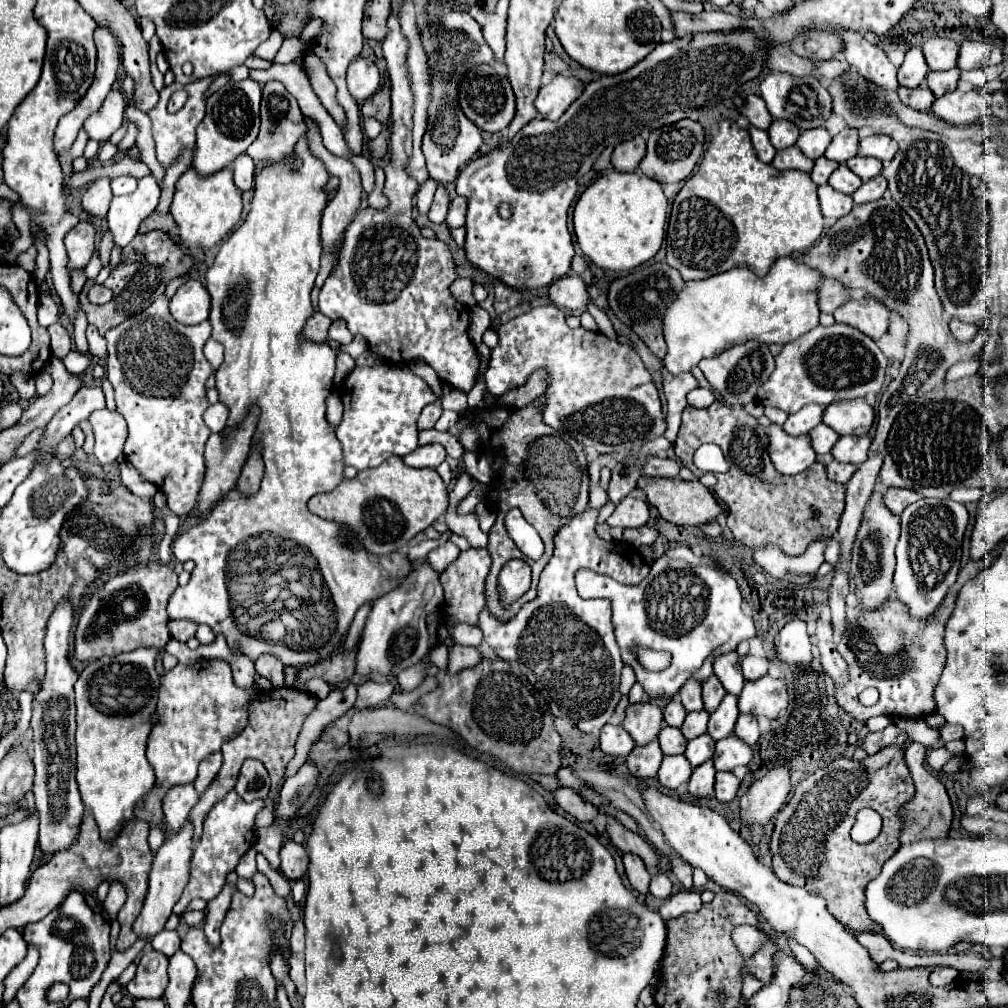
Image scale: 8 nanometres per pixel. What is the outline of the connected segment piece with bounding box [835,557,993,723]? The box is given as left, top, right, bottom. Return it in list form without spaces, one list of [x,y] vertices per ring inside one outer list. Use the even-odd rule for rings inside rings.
[[[987,557],[981,561],[971,559],[959,571],[957,581],[945,595],[941,607],[925,619],[911,617],[907,605],[901,603],[899,599],[887,599],[877,609],[863,609],[857,623],[847,625],[837,649],[849,665],[849,681],[845,685],[835,685],[835,699],[851,719],[865,723],[869,717],[875,715],[887,715],[897,719],[897,717],[925,717],[935,711],[933,691],[945,661],[943,621],[951,615],[953,601],[961,585],[991,563],[993,561],[987,561]],[[867,687],[875,687],[881,693],[881,699],[875,707],[863,707],[857,701],[857,695]]]

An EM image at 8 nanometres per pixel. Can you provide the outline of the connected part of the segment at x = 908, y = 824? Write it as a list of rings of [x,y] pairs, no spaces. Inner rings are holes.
[[[909,743],[909,747],[905,749],[905,761],[907,761],[907,767],[911,771],[911,777],[915,781],[915,797],[901,809],[901,815],[905,819],[903,833],[901,833],[901,843],[913,843],[913,841],[925,839],[925,837],[929,837],[929,839],[947,837],[949,827],[951,827],[953,809],[951,809],[951,801],[949,801],[947,789],[925,767],[925,753],[927,753],[927,749],[921,743]]]

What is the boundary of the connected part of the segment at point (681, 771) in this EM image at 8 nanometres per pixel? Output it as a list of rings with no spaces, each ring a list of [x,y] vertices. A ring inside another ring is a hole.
[[[665,755],[663,763],[659,767],[657,779],[667,789],[677,789],[681,783],[687,783],[693,773],[693,767],[689,765],[685,755]]]

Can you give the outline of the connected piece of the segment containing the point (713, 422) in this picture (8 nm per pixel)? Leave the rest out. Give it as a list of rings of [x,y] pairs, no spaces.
[[[713,403],[707,409],[687,405],[673,447],[681,463],[695,475],[703,475],[703,471],[693,465],[693,453],[703,443],[725,445],[723,453],[729,461],[729,471],[715,475],[717,485],[713,487],[713,493],[725,507],[727,527],[743,545],[761,547],[773,543],[781,547],[785,555],[803,555],[811,541],[819,535],[829,537],[839,527],[839,517],[845,509],[845,485],[831,481],[825,473],[825,465],[819,461],[793,477],[775,473],[765,449],[765,427],[743,409],[725,407],[721,403]]]

